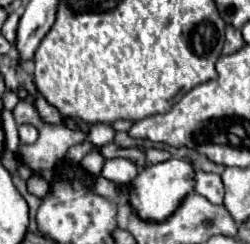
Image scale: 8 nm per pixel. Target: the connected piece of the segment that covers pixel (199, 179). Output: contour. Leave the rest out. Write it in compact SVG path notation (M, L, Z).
M196 172L194 174L194 190L204 196L206 200L210 200L212 204L222 204L224 200L224 186L218 174L208 174L208 172Z

